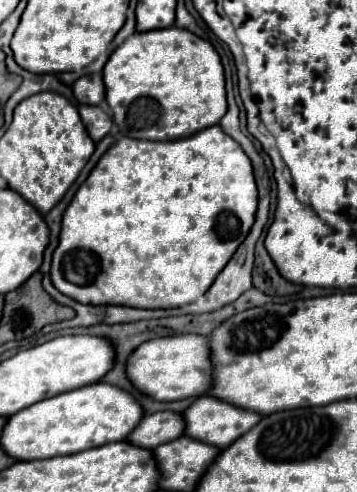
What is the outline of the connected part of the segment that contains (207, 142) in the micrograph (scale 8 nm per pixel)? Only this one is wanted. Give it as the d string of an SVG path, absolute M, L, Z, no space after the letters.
M219 125L207 127L187 139L177 141L139 141L131 137L121 137L105 155L99 159L95 169L89 173L89 177L79 185L75 197L67 205L63 219L61 219L61 233L59 233L59 245L53 251L51 259L51 281L53 285L67 297L87 303L87 305L125 305L125 307L139 307L139 309L167 309L167 307L179 307L193 303L199 299L215 281L215 277L223 271L227 261L233 257L235 249L241 245L243 237L249 233L257 211L257 185L253 177L253 165L241 145L231 139Z

